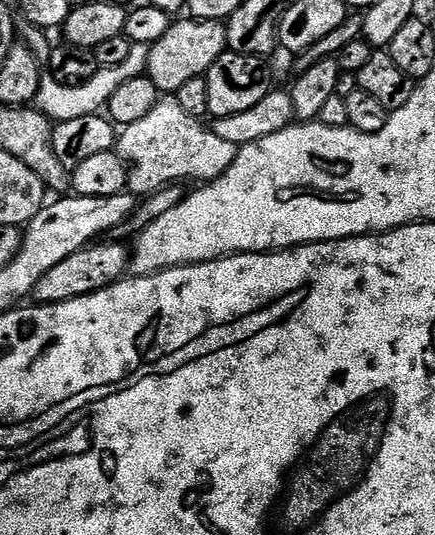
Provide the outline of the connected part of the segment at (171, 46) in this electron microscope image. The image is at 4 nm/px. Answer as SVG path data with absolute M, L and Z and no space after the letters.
M186 17L186 22L174 21L164 34L163 40L149 47L149 65L147 76L162 95L176 95L187 80L195 80L208 75L209 70L227 52L227 32L225 22L215 20L198 20Z

